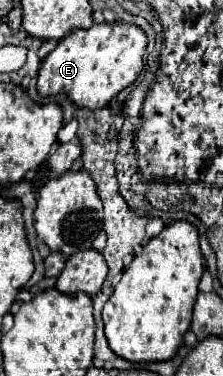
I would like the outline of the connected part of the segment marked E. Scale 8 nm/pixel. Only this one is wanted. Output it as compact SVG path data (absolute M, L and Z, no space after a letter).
M101 23L79 29L59 41L55 51L41 63L37 91L43 97L65 93L77 107L101 109L111 103L125 87L129 87L143 69L143 53L147 47L145 33L127 23Z

